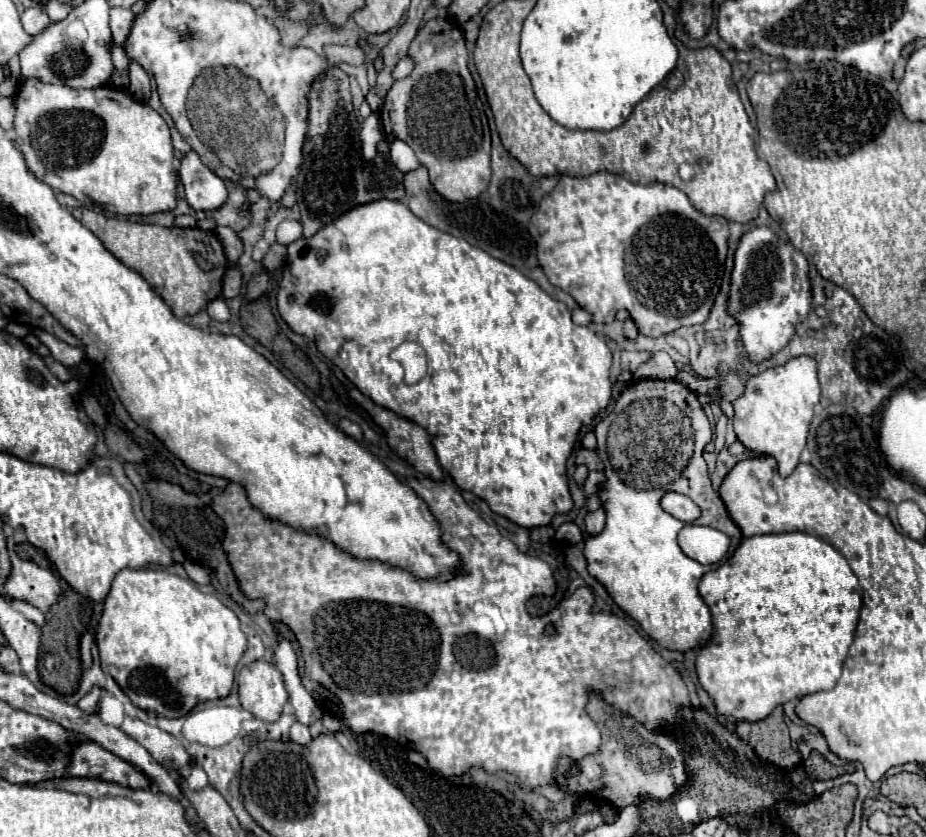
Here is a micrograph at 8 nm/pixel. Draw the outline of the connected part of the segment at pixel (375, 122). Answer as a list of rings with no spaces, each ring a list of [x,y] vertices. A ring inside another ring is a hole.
[[[372,113],[370,117],[366,117],[362,129],[360,129],[360,143],[362,143],[362,159],[364,163],[372,163],[376,157],[376,143],[384,137],[382,125],[380,125],[380,117],[378,113]]]

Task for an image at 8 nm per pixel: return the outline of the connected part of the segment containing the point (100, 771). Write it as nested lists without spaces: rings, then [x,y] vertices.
[[[80,741],[80,747],[72,751],[68,775],[114,781],[118,785],[132,789],[146,789],[150,785],[148,777],[142,775],[136,767],[132,767],[124,759],[112,755],[110,751],[92,741]]]

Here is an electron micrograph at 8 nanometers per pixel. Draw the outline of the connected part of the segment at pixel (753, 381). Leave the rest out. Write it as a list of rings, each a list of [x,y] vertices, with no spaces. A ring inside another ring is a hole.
[[[808,355],[794,357],[784,365],[770,367],[754,377],[748,379],[744,393],[734,401],[734,431],[738,441],[760,455],[774,457],[778,463],[778,473],[788,477],[796,465],[800,463],[800,453],[806,447],[806,437],[808,437],[808,425],[814,417],[814,405],[820,401],[820,383],[818,383],[818,373],[816,373],[816,361]]]

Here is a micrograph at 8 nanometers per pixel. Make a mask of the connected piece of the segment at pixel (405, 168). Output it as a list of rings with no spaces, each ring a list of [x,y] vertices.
[[[394,139],[392,145],[390,145],[390,159],[392,163],[402,171],[402,173],[408,173],[408,171],[414,171],[418,169],[418,159],[412,151],[412,147],[408,147],[404,141],[400,139]]]

